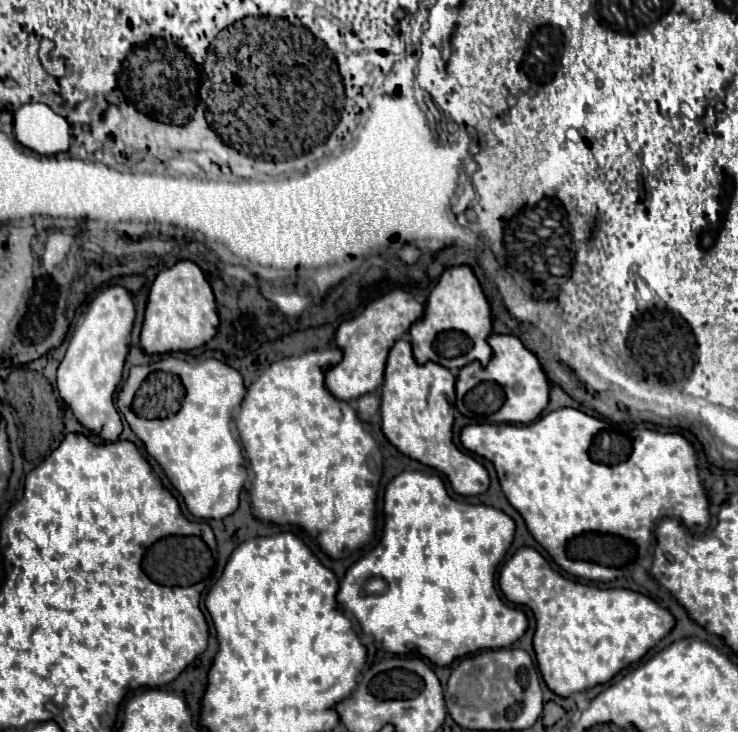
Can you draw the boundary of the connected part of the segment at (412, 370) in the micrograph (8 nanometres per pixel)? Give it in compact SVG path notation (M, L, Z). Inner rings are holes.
M398 340L390 350L382 384L382 432L406 456L444 472L454 492L476 496L490 488L490 476L484 464L458 450L452 440L454 404L450 396L456 396L454 384L456 376L448 368L434 362L418 364L412 354L412 344Z

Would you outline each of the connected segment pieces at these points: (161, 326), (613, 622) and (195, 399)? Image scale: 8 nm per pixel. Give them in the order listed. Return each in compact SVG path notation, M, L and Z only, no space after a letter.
M182 260L156 276L146 304L140 344L148 354L192 350L214 338L218 322L220 318L216 312L216 300L204 272L194 262Z
M520 548L504 564L498 582L500 582L500 590L510 602L528 606L534 612L536 616L534 652L536 652L538 668L542 672L546 686L558 696L572 696L576 692L612 680L622 668L630 666L632 662L638 662L676 624L674 616L666 608L658 606L652 598L640 592L632 592L626 588L596 588L596 586L586 586L564 578L556 570L552 570L548 560L534 548Z
M166 356L154 362L154 366L134 366L118 394L118 410L124 414L134 434L146 444L148 454L162 466L176 490L184 496L190 514L196 518L220 520L238 508L240 490L248 478L248 470L244 466L242 446L232 436L230 420L232 410L242 402L244 392L246 388L240 372L216 358L188 364L174 356Z

